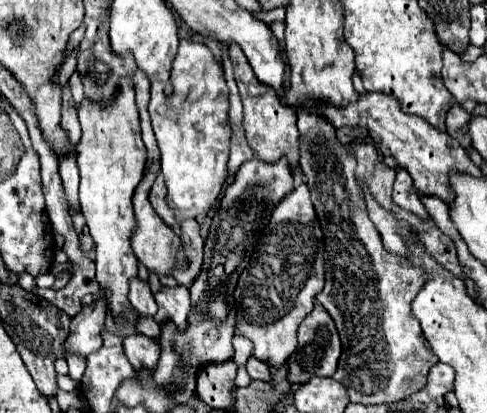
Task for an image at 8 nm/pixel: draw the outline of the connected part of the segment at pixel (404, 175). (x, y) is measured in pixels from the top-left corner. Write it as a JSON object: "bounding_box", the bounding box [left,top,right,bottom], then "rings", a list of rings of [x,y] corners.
{"bounding_box":[393,168,429,218],"rings":[[[397,168],[397,180],[395,180],[395,190],[393,190],[393,202],[399,204],[401,208],[417,214],[419,218],[429,218],[425,206],[421,206],[419,194],[413,188],[413,180],[409,178],[409,172],[403,168]]]}

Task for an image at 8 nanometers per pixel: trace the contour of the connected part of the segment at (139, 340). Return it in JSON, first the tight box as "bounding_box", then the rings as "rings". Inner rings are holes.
{"bounding_box":[123,334,159,370],"rings":[[[141,334],[127,336],[123,340],[123,350],[125,350],[125,356],[135,370],[153,368],[157,364],[157,358],[159,358],[159,344],[153,338],[147,338]]]}

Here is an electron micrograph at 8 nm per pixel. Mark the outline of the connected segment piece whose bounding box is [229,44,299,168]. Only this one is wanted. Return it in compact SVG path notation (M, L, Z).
M229 44L229 56L233 62L235 82L239 86L239 96L243 102L243 114L245 114L243 128L245 128L245 138L249 148L263 162L277 162L279 158L285 156L289 160L289 166L295 168L299 164L299 132L297 132L297 116L293 108L287 108L279 100L277 92L273 92L273 88L257 80L243 50L237 44Z

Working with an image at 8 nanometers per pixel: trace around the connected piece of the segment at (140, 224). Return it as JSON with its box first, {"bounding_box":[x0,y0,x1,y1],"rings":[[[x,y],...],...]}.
{"bounding_box":[131,162,185,274],"rings":[[[151,162],[147,168],[145,168],[145,174],[143,174],[143,180],[139,182],[135,194],[133,194],[133,208],[135,208],[135,218],[137,218],[137,230],[131,238],[131,244],[133,244],[133,252],[135,256],[139,258],[139,262],[143,262],[149,270],[155,270],[157,274],[171,274],[173,268],[179,268],[183,266],[185,262],[185,252],[181,248],[181,240],[179,236],[173,232],[173,228],[169,228],[159,216],[157,212],[153,210],[151,202],[149,202],[149,190],[159,174],[161,166],[159,162]]]}

